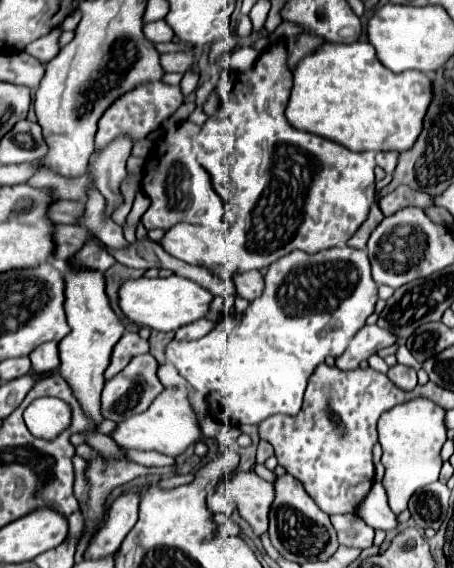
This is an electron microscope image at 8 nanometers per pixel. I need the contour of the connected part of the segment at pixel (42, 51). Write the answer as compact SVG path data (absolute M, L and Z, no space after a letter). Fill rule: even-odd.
M56 28L48 36L42 36L34 44L30 44L30 50L26 50L26 52L32 54L34 58L38 58L42 64L50 62L60 52L60 34L62 34L62 28Z

